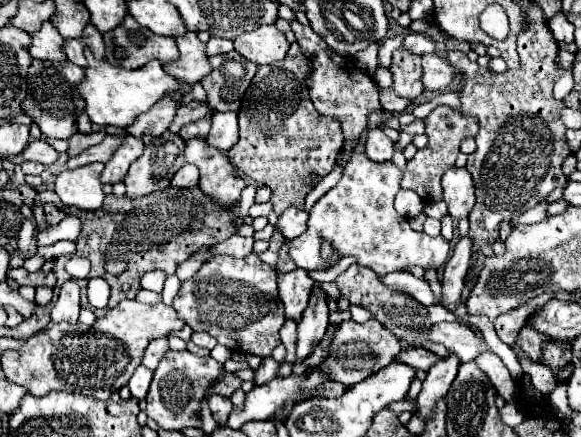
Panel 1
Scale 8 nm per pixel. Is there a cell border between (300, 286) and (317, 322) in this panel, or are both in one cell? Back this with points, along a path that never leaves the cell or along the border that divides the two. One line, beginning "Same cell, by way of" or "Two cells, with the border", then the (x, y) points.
Two cells, with the border (297, 323), (300, 322), (302, 313), (308, 306), (309, 298), (311, 297), (311, 292), (313, 291), (313, 288), (316, 286), (316, 283)

